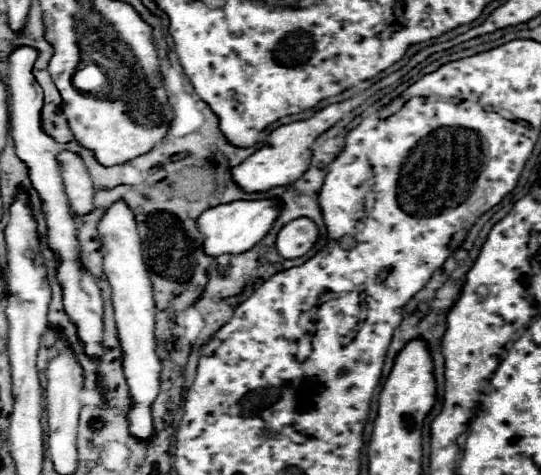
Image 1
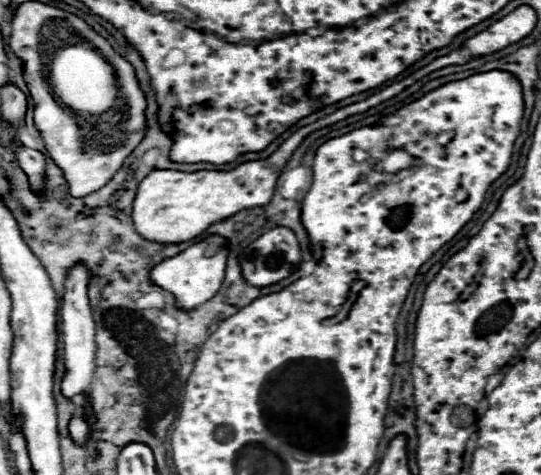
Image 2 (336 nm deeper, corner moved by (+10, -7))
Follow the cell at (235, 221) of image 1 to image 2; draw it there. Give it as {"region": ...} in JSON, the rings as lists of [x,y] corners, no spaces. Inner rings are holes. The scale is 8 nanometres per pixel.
{"region":[[[215,235],[215,237],[207,237],[199,243],[193,243],[183,253],[175,255],[171,259],[161,261],[151,271],[149,279],[153,285],[157,285],[165,291],[171,291],[175,297],[175,305],[181,311],[193,311],[195,307],[209,301],[221,287],[221,281],[225,277],[225,263],[227,263],[227,239]]]}

